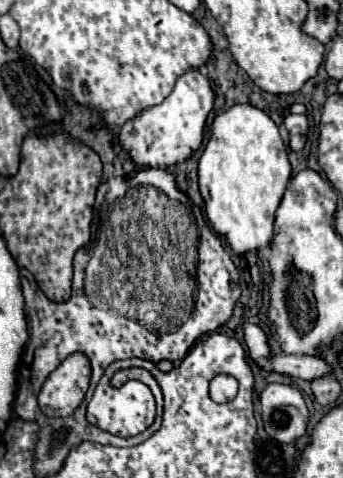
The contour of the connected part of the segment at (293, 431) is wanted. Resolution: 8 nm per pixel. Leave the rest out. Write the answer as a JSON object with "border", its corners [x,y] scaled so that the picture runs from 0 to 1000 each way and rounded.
{"border":[[[781,803],[758,824],[758,845],[770,900],[799,921],[840,929],[892,904],[898,854],[857,808]]]}

